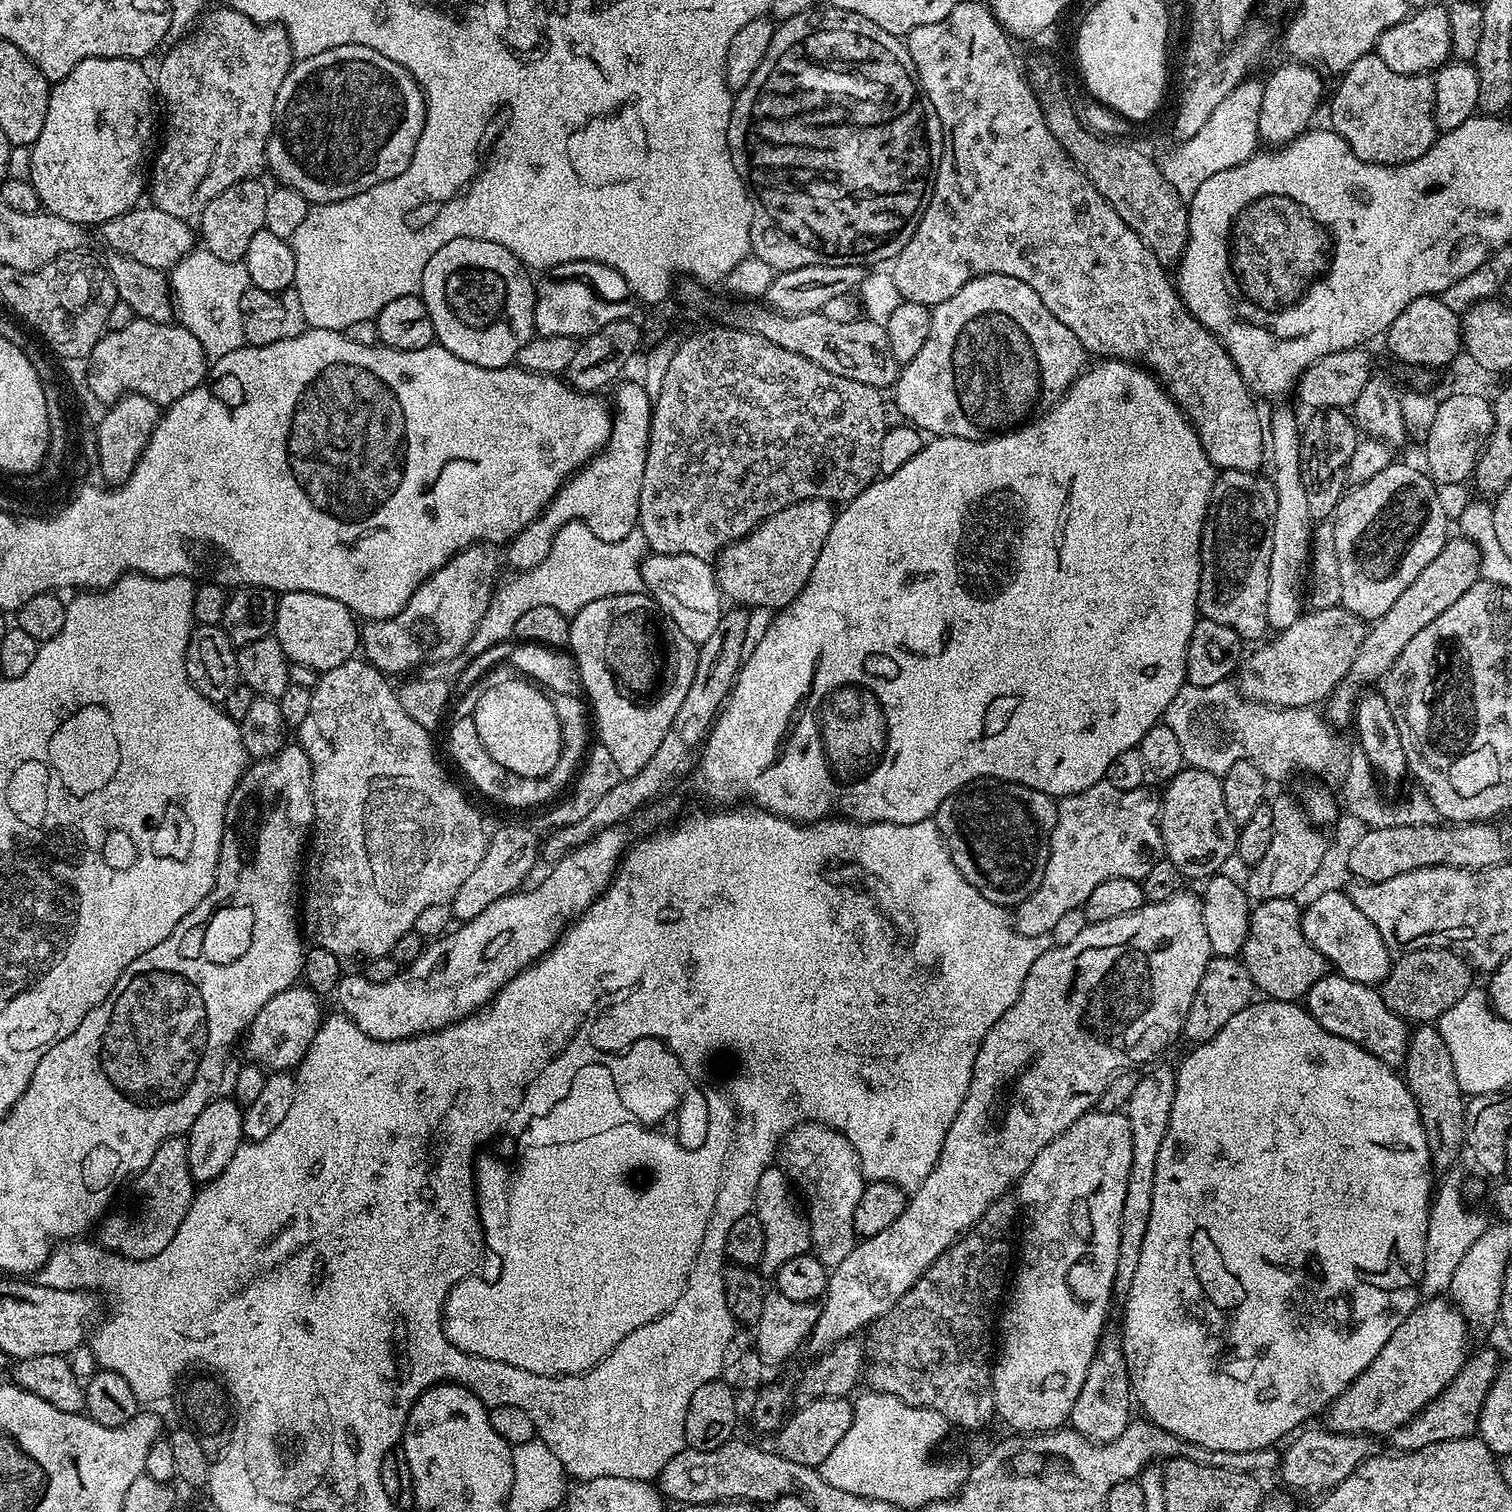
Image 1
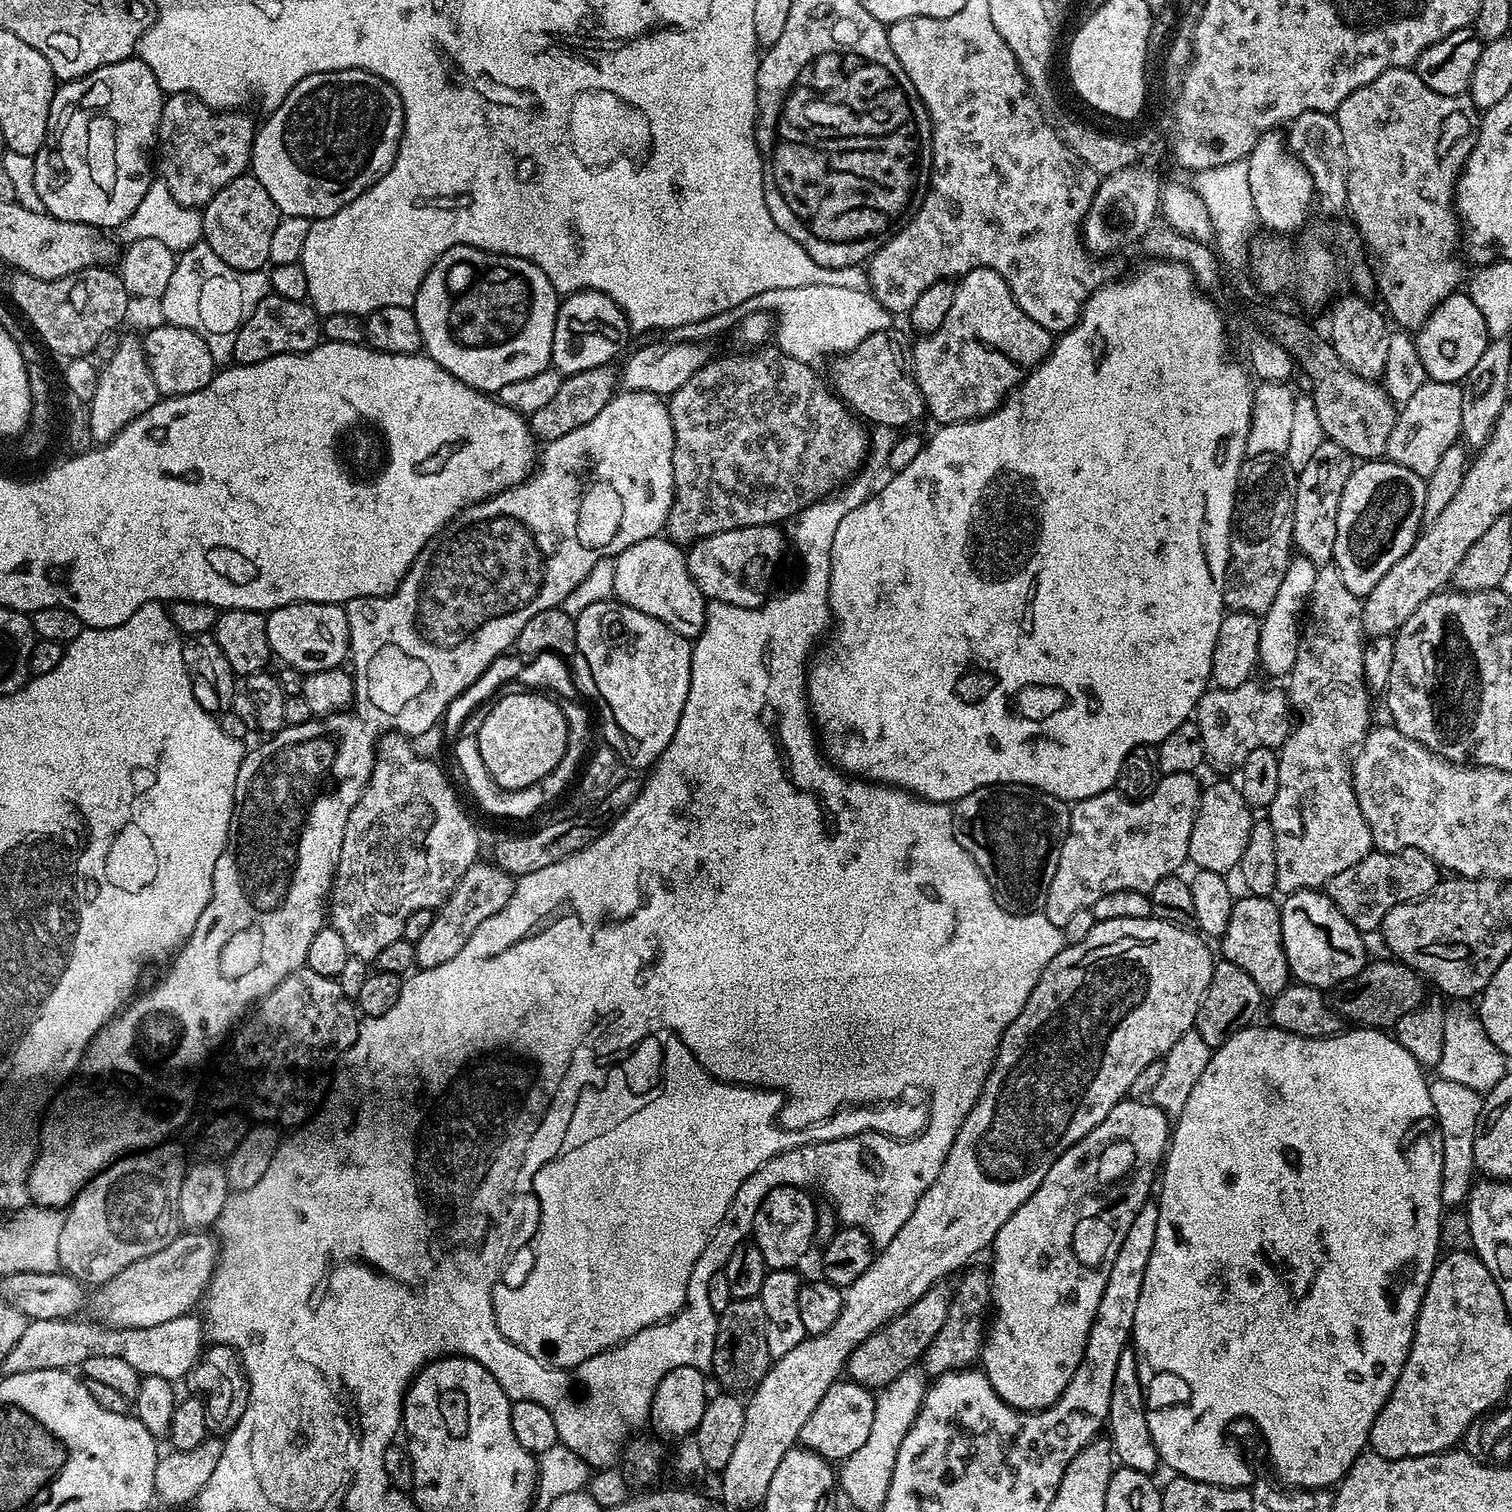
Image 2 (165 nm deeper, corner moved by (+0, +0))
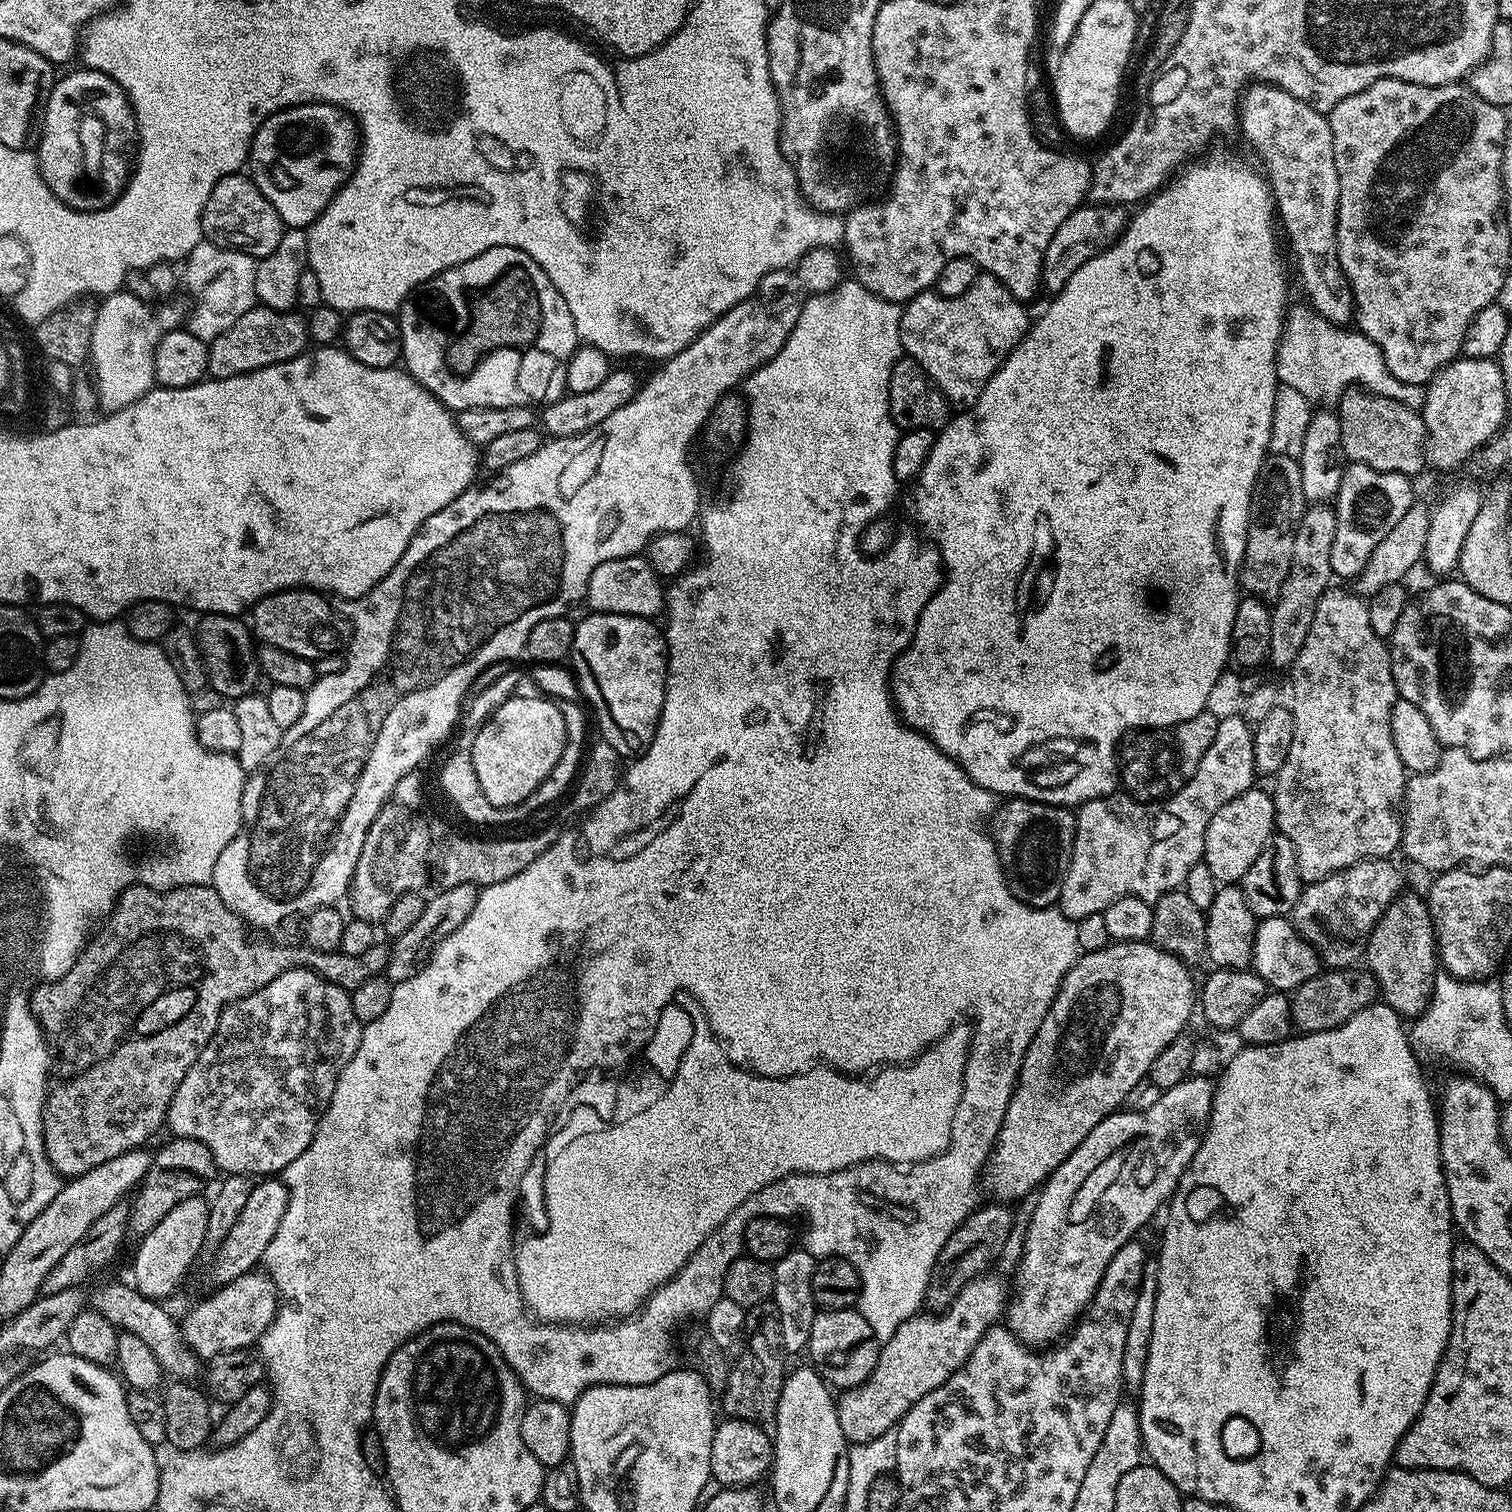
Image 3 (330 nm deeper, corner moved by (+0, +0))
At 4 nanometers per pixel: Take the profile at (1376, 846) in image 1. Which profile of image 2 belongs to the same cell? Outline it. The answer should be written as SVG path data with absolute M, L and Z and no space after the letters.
M1416 848L1400 852L1374 850L1350 870L1334 874L1334 878L1328 880L1326 894L1360 933L1369 934L1383 925L1386 914L1394 906L1409 904L1411 900L1429 895L1441 883L1440 876L1442 872L1436 863Z

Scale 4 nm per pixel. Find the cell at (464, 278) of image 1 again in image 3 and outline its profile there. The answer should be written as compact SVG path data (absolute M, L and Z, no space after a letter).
M498 246L470 258L453 268L442 270L434 278L430 278L426 283L420 284L405 298L404 304L398 313L400 321L400 355L403 367L408 375L413 376L416 381L424 387L434 398L438 398L453 413L459 414L471 408L526 408L529 406L547 406L559 400L565 395L568 383L566 374L570 366L570 358L578 347L578 337L574 318L570 318L570 310L566 302L562 302L562 294L554 290L554 282L546 278L546 274L522 250L514 250L506 246Z

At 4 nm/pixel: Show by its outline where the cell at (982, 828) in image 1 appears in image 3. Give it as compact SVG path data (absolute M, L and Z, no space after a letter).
M1008 798L997 807L990 831L1000 849L1000 864L1012 895L1017 896L1031 908L1051 908L1062 894L1062 882L1070 866L1070 854L1076 833L1076 813L1071 807L1058 804L1043 804L1037 800Z

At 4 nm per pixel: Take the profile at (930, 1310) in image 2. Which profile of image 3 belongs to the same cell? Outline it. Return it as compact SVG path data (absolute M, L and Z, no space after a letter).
M991 1202L983 1208L977 1207L950 1234L946 1246L942 1250L936 1271L928 1284L926 1295L927 1307L932 1310L942 1310L966 1286L968 1280L983 1276L993 1267L992 1263L1004 1252L1008 1239L1012 1236L1012 1212L1007 1203Z

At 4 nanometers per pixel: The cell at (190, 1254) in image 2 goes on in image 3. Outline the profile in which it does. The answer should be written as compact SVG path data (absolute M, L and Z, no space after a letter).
M264 1178L253 1187L250 1198L246 1198L246 1206L242 1206L242 1214L230 1226L226 1238L215 1245L212 1256L213 1285L229 1284L242 1274L253 1271L263 1261L266 1246L270 1246L270 1238L278 1234L278 1222L282 1222L282 1214L286 1214L288 1205L288 1187L280 1178Z

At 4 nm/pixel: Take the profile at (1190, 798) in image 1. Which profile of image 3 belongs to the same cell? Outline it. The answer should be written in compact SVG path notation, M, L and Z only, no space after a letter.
M1260 786L1248 788L1242 794L1238 794L1238 798L1230 798L1230 802L1226 802L1226 806L1222 806L1222 810L1218 810L1214 818L1210 818L1210 826L1206 826L1202 863L1210 866L1210 874L1214 874L1214 878L1220 884L1236 884L1243 881L1246 870L1254 866L1258 854L1262 854L1262 846L1266 846L1266 842L1276 831L1276 811L1271 795L1267 791L1263 792Z

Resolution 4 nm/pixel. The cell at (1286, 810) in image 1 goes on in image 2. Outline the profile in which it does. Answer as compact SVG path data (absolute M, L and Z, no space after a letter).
M1333 563L1317 567L1310 616L1311 612L1312 621L1309 624L1307 621L1300 637L1298 658L1286 678L1287 700L1296 721L1278 748L1278 794L1274 794L1274 802L1266 809L1266 819L1274 830L1278 865L1276 892L1280 894L1307 888L1323 889L1334 874L1350 870L1374 851L1370 826L1363 817L1352 785L1350 756L1344 753L1351 753L1363 744L1370 731L1368 719L1372 716L1373 697L1362 670L1362 650L1366 643L1366 633L1360 623L1362 600L1346 590L1346 582L1342 582Z

